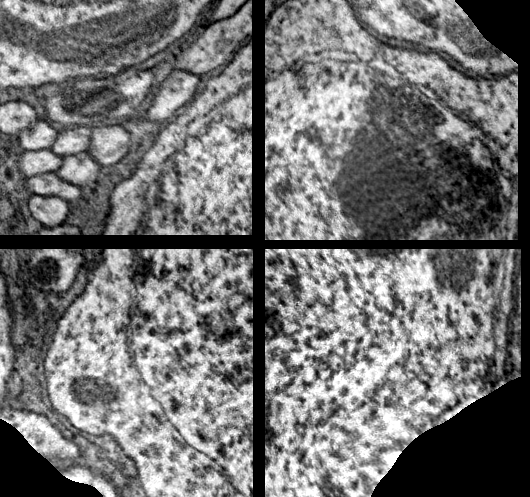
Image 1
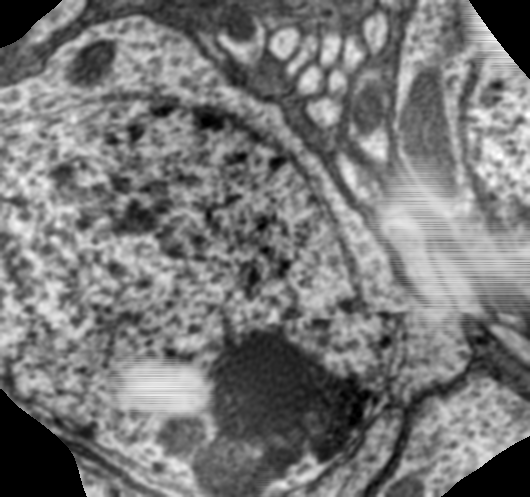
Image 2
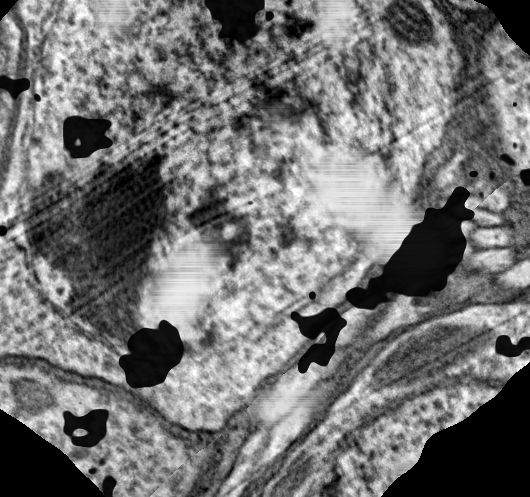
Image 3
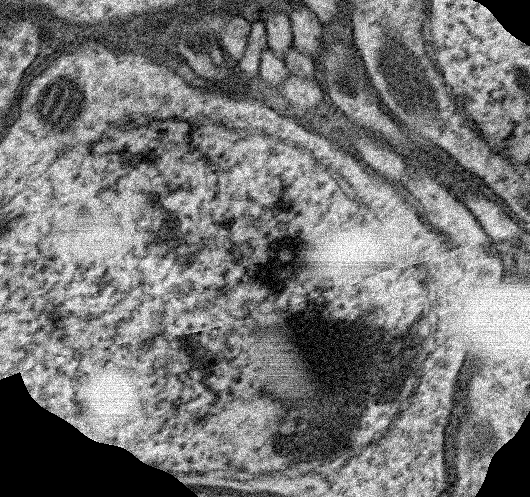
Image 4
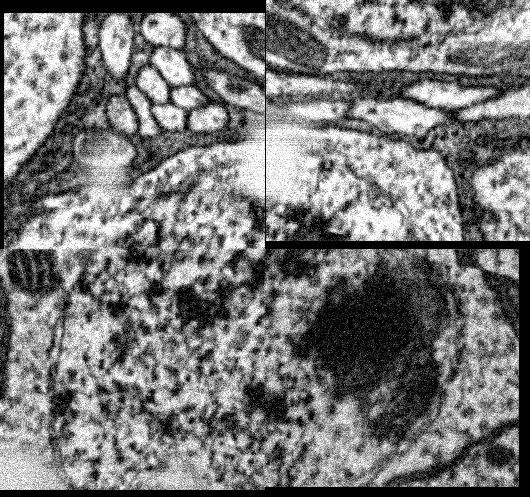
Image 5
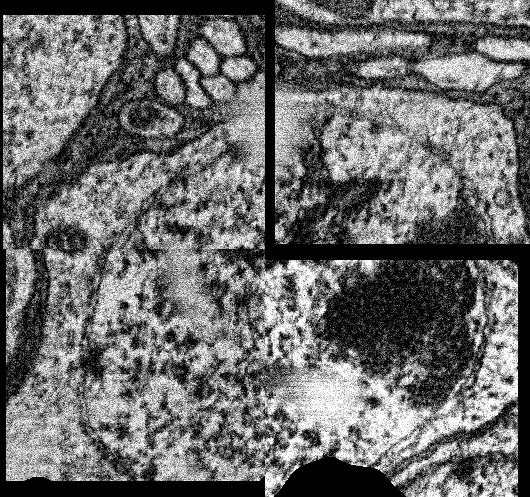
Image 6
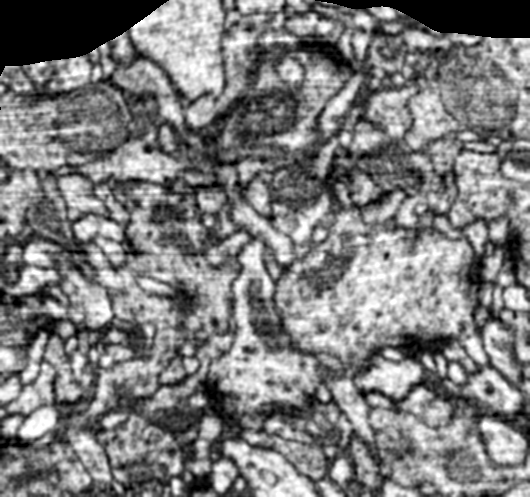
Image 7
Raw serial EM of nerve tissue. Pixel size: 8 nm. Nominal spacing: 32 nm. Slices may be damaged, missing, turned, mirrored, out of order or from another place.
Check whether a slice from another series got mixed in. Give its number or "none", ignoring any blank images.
7

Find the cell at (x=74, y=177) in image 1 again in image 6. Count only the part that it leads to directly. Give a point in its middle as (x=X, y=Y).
(x=221, y=89)

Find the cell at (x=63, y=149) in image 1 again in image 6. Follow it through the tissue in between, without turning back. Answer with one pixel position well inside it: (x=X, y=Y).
(x=238, y=69)

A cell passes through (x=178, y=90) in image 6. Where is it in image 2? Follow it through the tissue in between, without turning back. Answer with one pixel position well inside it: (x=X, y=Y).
(x=283, y=42)

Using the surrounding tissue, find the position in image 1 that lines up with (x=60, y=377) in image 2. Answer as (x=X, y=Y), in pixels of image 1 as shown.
(x=441, y=402)

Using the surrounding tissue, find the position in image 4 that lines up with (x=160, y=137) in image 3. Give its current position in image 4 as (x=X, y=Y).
(x=235, y=330)

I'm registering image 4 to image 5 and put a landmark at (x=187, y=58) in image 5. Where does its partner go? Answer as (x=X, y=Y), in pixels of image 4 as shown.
(x=326, y=39)

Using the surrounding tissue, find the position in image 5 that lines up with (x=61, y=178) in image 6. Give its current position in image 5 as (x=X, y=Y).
(x=37, y=212)

